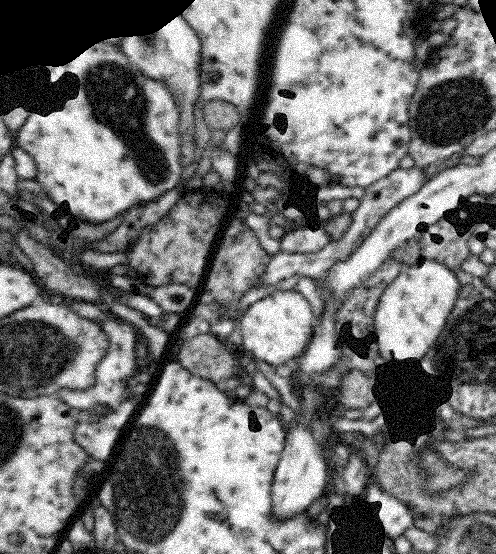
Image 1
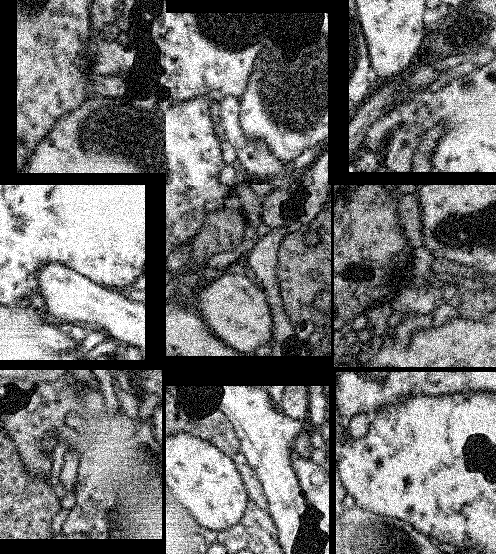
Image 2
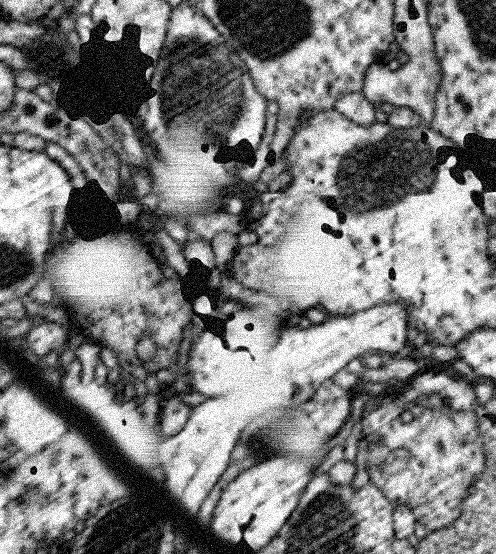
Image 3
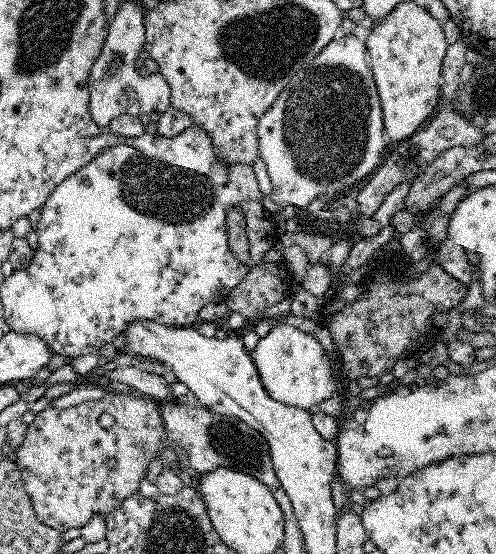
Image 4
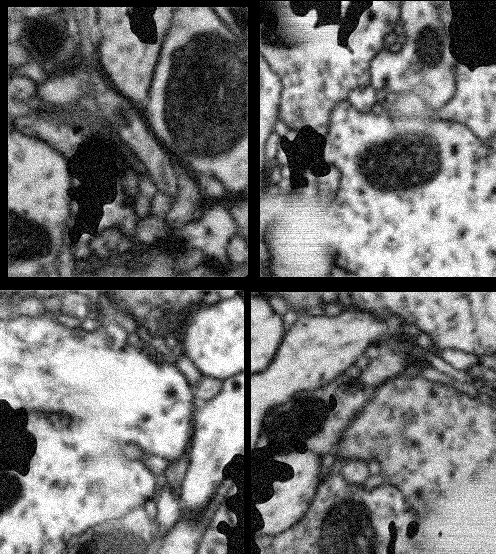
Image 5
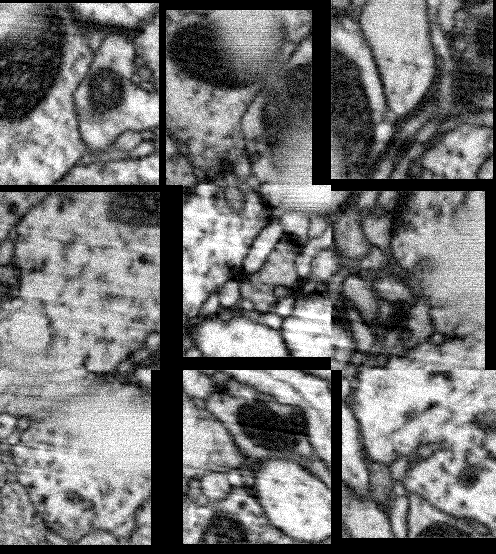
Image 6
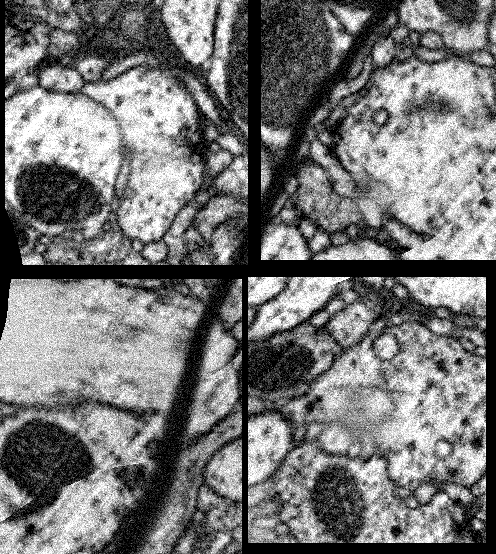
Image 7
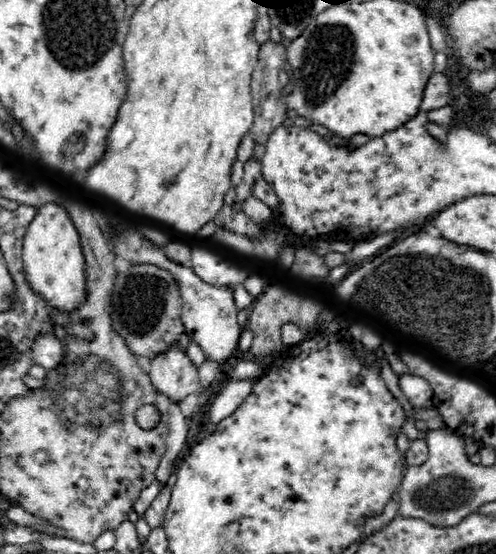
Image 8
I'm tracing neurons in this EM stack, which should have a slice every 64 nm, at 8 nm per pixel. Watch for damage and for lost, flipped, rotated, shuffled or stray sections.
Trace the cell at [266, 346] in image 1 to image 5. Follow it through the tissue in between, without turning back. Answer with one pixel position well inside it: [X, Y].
[225, 340]

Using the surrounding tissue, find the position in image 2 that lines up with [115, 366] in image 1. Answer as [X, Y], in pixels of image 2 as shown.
[261, 150]

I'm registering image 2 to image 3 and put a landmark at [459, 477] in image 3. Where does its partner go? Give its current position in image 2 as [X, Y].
[13, 439]

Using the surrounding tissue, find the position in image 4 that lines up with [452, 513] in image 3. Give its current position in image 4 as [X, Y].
[50, 510]

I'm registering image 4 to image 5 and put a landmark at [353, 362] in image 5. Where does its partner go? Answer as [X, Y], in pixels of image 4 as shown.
[185, 380]

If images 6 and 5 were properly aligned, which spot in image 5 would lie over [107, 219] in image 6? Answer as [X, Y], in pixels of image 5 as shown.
[436, 176]

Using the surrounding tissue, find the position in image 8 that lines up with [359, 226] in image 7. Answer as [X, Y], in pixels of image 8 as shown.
[251, 344]

